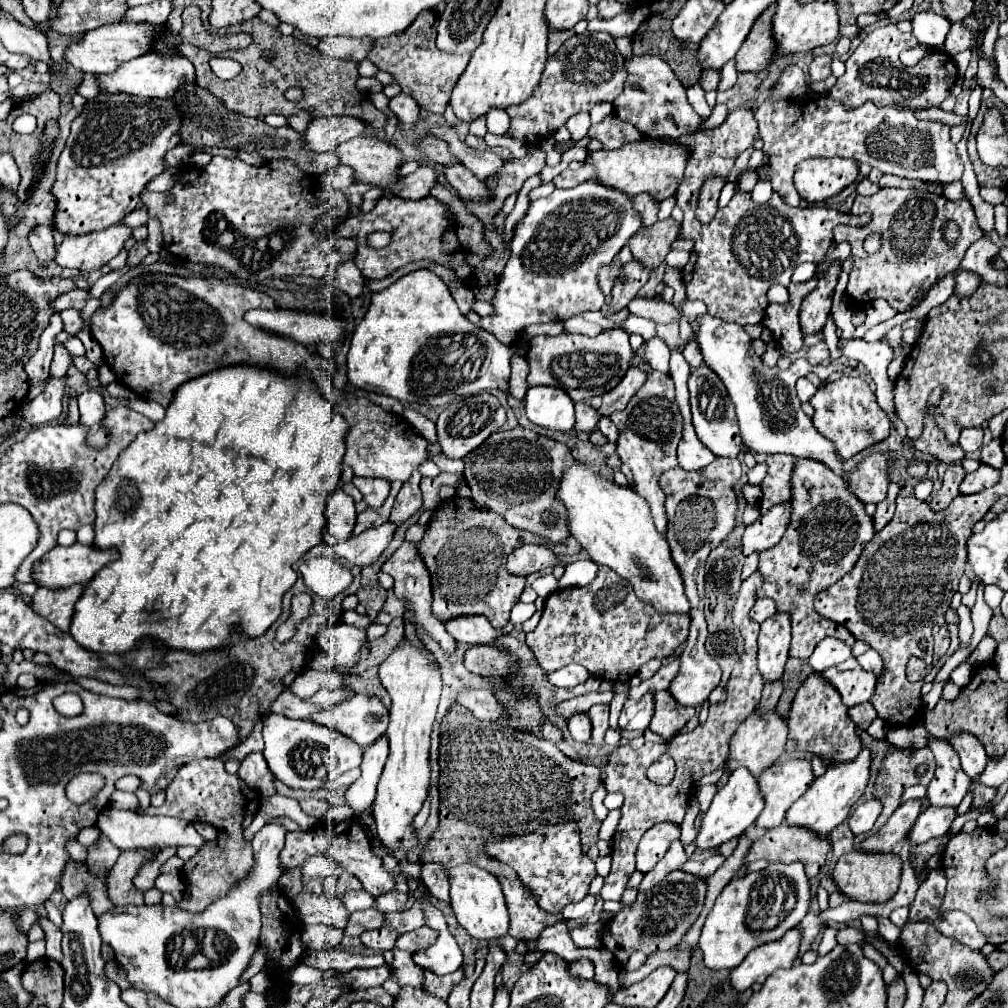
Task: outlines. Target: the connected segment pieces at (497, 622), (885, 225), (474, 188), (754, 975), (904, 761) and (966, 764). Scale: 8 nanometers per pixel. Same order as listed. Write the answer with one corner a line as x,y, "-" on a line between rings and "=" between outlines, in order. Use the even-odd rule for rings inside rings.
454,496
444,500
430,518
424,538
418,542
418,552
432,578
432,614
436,614
440,622
464,614
484,614
494,628
506,626
512,606
520,600
526,578
508,574
504,562
514,548
530,542
563,546
563,555
575,555
582,549
572,536
556,544
518,530
504,522
500,514
478,508
470,498
=
880,188
880,192
872,196
856,196
850,214
864,212
872,214
870,226
836,226
834,230
836,244
848,242
852,246
852,270
846,294
854,308
866,308
872,300
884,298
898,312
906,310
922,286
928,288
948,272
958,270
968,246
982,238
972,204
966,200
952,202
944,196
936,196
924,190
-
950,220
960,226
960,238
952,248
948,248
944,236
940,234
940,226
-
872,232
882,236
882,246
876,254
868,254
864,250
864,238
868,238
=
452,164
444,166
444,176
452,188
456,188
456,194
460,198
488,198
488,188
484,182
480,182
464,164
=
788,930
782,940
768,942
752,950
744,962
730,972
730,986
736,992
750,988
754,982
764,984
766,978
778,968
790,968
798,956
800,930
=
896,748
886,754
880,776
876,778
874,790
872,790
874,798
878,798
882,802
882,814
878,816
878,820
870,832
854,837
855,846
858,846
858,842
868,838
870,834
878,832
886,824
886,820
892,816
892,812
900,806
902,794
908,786
914,786
914,784
928,786
928,782
932,780
932,770
936,768
936,762
934,762
932,752
928,752
928,756
924,756
924,754
926,752
914,752
914,754
898,752
-
920,764
928,764
928,772
924,776
916,774
916,766
920,766
=
970,734
952,736
950,746
958,752
958,756
962,760
962,770
970,778
976,778
978,774
984,772
984,768
988,764
988,756
986,756
986,750
978,738
972,738

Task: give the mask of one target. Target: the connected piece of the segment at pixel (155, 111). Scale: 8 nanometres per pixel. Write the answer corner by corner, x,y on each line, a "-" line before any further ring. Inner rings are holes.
98,94
88,100
82,114
72,122
70,136
56,164
56,180
50,188
56,198
56,210
52,228
60,234
88,234
96,230
104,230
116,222
120,222
126,214
130,214
138,202
140,192
146,184
164,172
164,154
170,148
180,144
180,112
172,100
166,98
136,98
128,94

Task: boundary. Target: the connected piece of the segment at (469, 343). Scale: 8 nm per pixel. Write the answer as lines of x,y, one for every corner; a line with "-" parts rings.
416,270
402,276
398,282
382,292
372,294
370,308
364,320
356,326
350,350
348,350
348,384
352,388
362,388
366,392
384,394
400,402
416,402
428,406
446,406
462,396
472,396
490,388
498,388
508,396
511,407
518,407
523,401
510,396
510,358
512,348
500,344
490,336
470,336
478,334
480,328
468,322
458,310
448,286
432,270

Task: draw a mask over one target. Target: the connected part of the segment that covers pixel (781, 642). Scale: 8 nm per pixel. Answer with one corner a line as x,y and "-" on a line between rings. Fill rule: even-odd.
776,612
760,626
758,638
758,672
762,674
762,682
776,682
782,678
784,664
788,660
788,646
790,646
790,618
788,614

